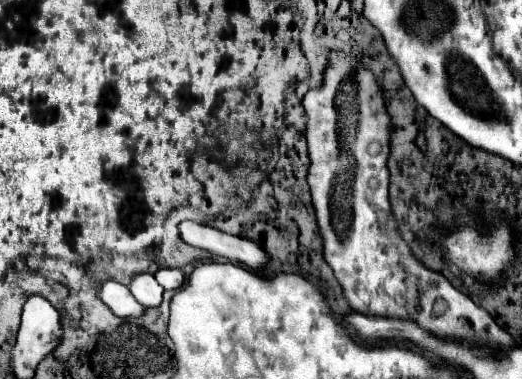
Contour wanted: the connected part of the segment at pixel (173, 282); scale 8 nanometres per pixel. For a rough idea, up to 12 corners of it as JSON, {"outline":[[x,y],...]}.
{"outline":[[163,268],[155,278],[165,290],[185,282],[181,268]]}

